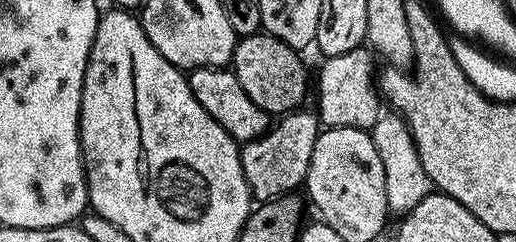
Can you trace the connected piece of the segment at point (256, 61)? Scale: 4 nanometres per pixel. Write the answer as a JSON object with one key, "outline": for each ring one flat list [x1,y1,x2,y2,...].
{"outline":[[257,31,251,37,240,37,236,43,236,54,232,56,232,65,238,83,242,83,242,91,258,103,269,115,283,115,291,113,293,109,301,108,305,104,304,96,308,93,308,73,300,62,301,54,291,49,286,43,282,43,276,37,269,37,263,31]]}

